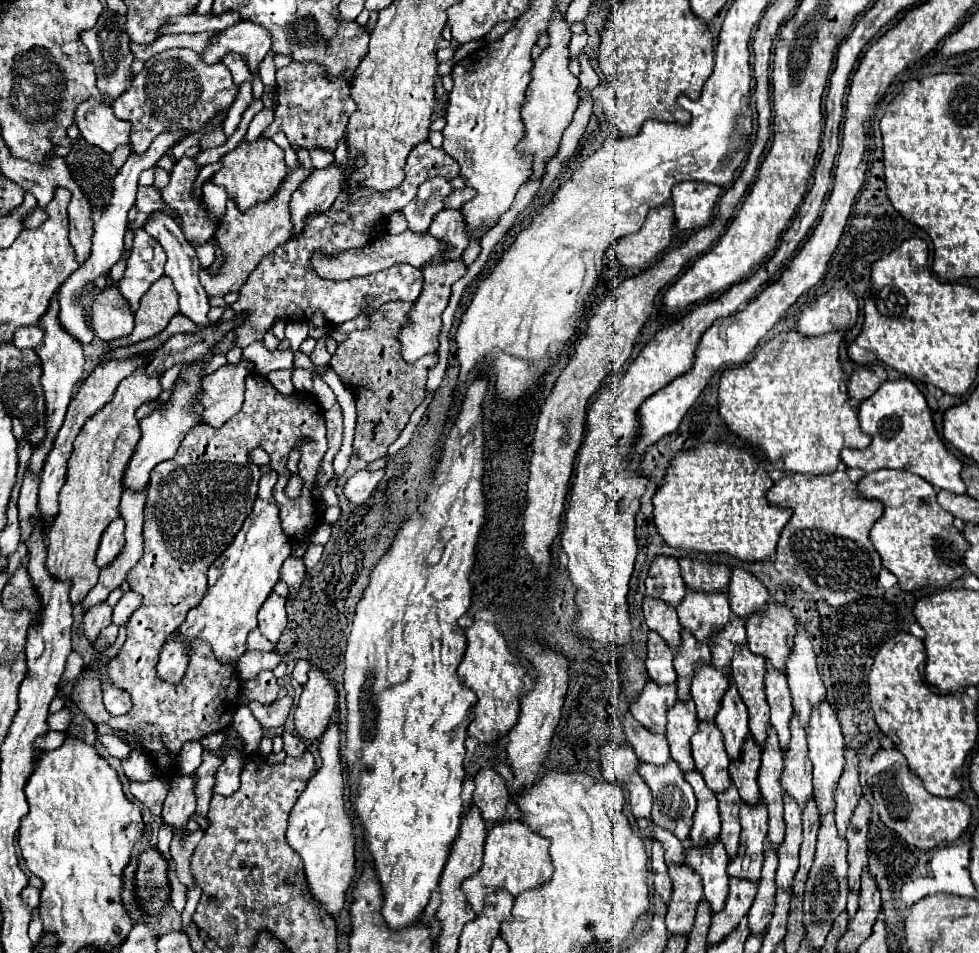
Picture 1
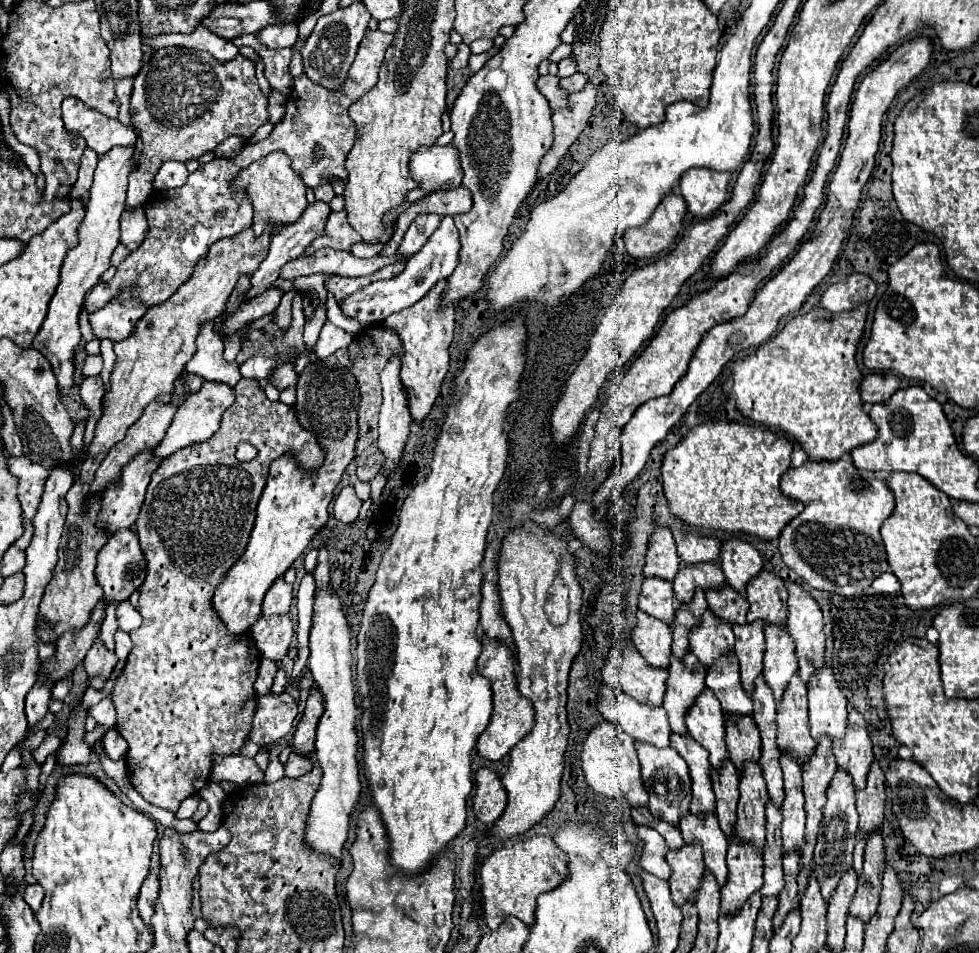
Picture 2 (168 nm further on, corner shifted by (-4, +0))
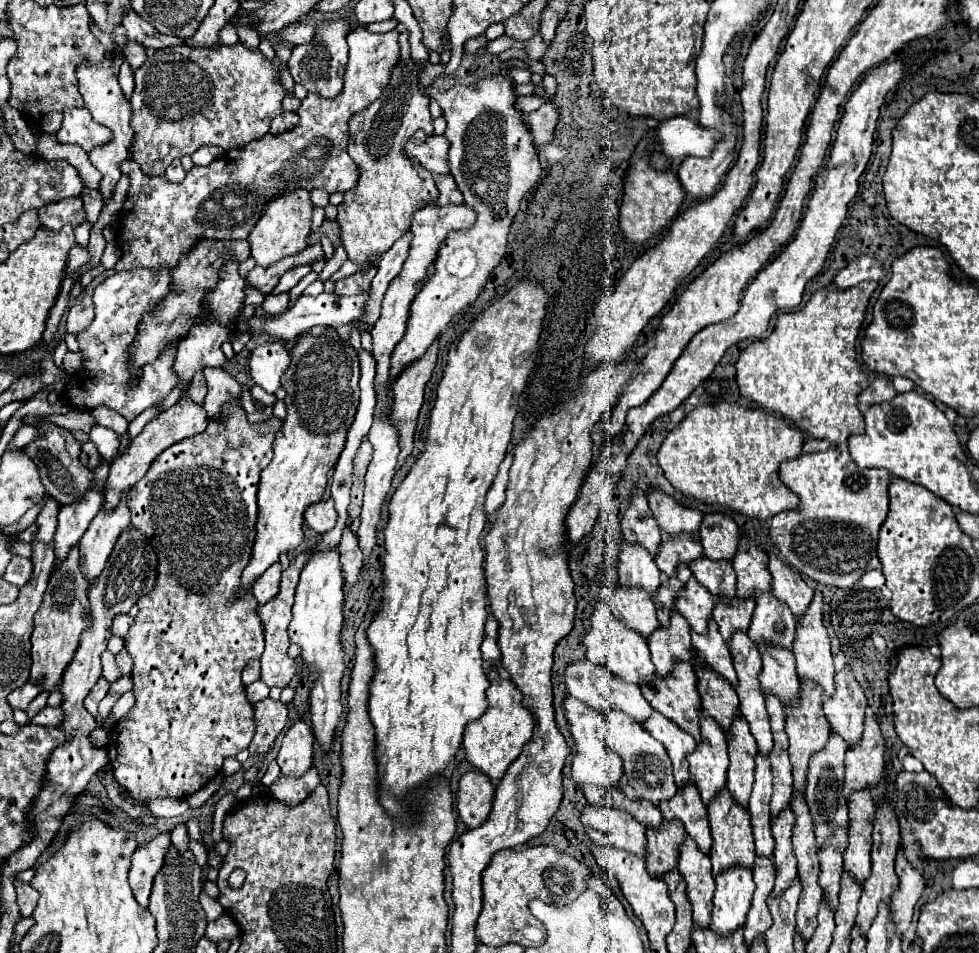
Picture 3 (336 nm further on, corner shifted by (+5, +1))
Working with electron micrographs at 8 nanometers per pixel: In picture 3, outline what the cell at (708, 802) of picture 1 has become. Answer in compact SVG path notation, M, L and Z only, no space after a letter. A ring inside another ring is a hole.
M657 714L653 718L649 718L649 722L643 726L655 740L659 740L671 762L673 762L673 774L675 774L675 782L677 788L685 788L691 782L691 774L689 774L689 764L687 764L687 756L695 750L697 742L691 734L683 732L681 728L677 728L677 724L669 722L667 718L663 718L663 714Z

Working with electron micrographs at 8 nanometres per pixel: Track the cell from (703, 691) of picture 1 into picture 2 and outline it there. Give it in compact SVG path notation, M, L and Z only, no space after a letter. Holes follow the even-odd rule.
M706 609L706 615L702 615L702 623L690 631L690 647L704 667L710 667L720 655L732 649L734 641L736 639L730 623L714 619L714 613L710 609Z

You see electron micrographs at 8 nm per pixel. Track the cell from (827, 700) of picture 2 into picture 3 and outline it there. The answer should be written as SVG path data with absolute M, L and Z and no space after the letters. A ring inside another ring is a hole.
M815 592L815 598L797 624L797 634L793 642L793 654L797 658L797 674L799 680L811 680L823 688L823 696L831 698L835 692L833 686L833 658L831 658L831 642L827 638L827 630L821 620L821 592Z

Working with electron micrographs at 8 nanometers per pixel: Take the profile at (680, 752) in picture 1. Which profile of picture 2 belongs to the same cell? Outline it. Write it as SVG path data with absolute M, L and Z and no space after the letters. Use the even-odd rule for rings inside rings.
M692 651L686 653L686 659L674 659L674 655L670 657L666 695L662 705L668 711L672 733L686 735L684 715L704 689L704 675L706 669L702 663L698 663L698 659L694 659Z

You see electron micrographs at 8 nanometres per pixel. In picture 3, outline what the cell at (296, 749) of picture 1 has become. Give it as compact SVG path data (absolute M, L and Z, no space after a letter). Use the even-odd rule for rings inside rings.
M309 768L301 778L293 778L293 776L285 776L281 774L271 786L269 786L269 794L277 800L283 800L285 804L293 806L301 800L305 800L305 796L319 784L319 772L317 768Z

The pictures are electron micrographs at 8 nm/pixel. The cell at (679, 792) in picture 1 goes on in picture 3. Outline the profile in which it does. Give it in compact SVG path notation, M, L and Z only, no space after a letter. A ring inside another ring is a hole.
M609 710L605 714L609 730L607 730L607 744L617 750L617 754L623 758L623 780L621 780L621 790L631 798L631 800L649 800L655 806L659 806L665 800L671 800L677 792L675 778L673 778L673 766L671 758L665 754L665 746L657 742L643 726L637 726L631 718L625 718L625 714L617 714L617 710Z

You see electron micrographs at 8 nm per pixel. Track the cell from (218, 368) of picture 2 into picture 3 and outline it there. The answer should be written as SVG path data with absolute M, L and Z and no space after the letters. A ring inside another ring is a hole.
M205 368L203 374L207 380L207 396L203 408L207 410L209 420L217 420L221 416L221 406L225 402L241 398L241 386L223 368Z

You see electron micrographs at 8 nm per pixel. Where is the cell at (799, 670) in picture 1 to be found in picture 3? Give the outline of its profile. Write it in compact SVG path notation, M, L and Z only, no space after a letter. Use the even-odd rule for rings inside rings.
M769 556L769 572L773 574L773 594L777 600L789 606L793 616L801 620L809 608L809 602L813 600L813 590L803 576L797 574L797 570L789 568L777 556Z

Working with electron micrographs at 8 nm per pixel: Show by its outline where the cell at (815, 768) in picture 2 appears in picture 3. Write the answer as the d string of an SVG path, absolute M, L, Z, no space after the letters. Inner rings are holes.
M801 686L801 706L797 706L797 710L793 710L793 714L785 716L785 732L791 742L789 756L791 756L791 764L793 764L793 778L795 778L797 794L805 794L811 756L815 756L819 750L823 750L829 740L829 724L825 720L821 706L823 706L821 690L817 690L817 686Z

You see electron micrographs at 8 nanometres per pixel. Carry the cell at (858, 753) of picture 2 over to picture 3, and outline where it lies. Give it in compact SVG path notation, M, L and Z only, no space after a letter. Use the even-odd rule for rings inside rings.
M843 668L835 676L835 694L823 702L823 712L827 716L833 734L841 736L849 748L861 740L863 720L865 720L867 698L859 684L855 682L849 668Z

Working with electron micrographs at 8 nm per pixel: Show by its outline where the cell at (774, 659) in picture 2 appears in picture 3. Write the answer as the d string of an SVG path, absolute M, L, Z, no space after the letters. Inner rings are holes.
M771 592L755 594L755 612L747 636L757 644L791 648L795 638L795 618L787 606L781 606Z

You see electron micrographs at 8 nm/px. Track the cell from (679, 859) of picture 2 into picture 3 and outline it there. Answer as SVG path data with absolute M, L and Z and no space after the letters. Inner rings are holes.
M665 822L657 830L647 830L649 848L647 848L647 870L653 878L663 878L667 872L677 868L679 846L687 838L681 822Z

